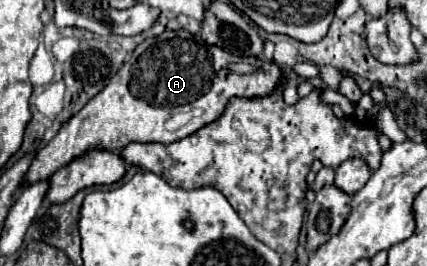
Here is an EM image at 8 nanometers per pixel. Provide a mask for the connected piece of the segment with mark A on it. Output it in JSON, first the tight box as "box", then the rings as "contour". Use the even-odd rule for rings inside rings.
{"box":[24,31,282,185],"contour":[[[166,31],[158,37],[146,39],[144,43],[140,43],[130,61],[124,63],[124,67],[110,79],[110,83],[96,95],[92,97],[60,131],[54,139],[50,139],[40,151],[36,151],[34,161],[30,163],[30,169],[24,177],[24,185],[30,183],[38,183],[38,181],[46,181],[50,179],[52,173],[56,173],[60,167],[68,165],[72,159],[78,159],[80,155],[92,151],[92,149],[100,149],[100,151],[112,151],[118,153],[122,147],[126,147],[132,141],[138,143],[172,143],[178,139],[184,139],[192,133],[196,133],[200,127],[212,123],[214,119],[218,119],[228,103],[230,97],[262,97],[268,95],[272,89],[278,87],[282,77],[282,71],[274,65],[274,63],[262,63],[256,57],[236,57],[226,53],[220,47],[210,47],[204,41],[196,41],[194,35],[190,35],[188,31]],[[230,63],[250,63],[250,65],[260,65],[260,71],[254,71],[250,75],[240,75],[240,73],[228,73],[226,77],[218,77],[218,73],[222,69],[226,69]]]}

